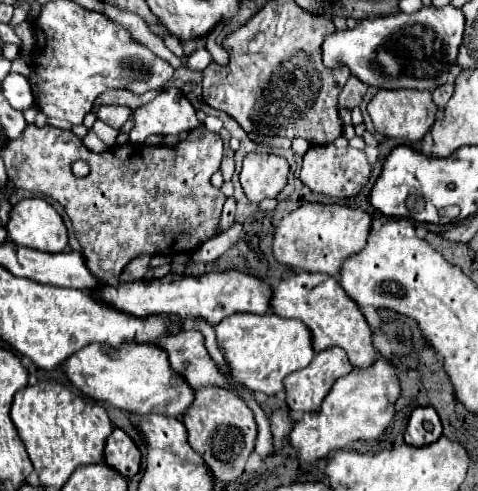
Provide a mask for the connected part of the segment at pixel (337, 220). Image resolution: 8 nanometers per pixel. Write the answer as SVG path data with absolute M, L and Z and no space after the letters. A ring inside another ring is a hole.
M302 203L296 211L286 215L274 231L272 251L274 257L292 267L294 271L306 273L326 273L338 277L342 263L362 251L372 229L372 215L360 209L344 205L324 205L324 203Z

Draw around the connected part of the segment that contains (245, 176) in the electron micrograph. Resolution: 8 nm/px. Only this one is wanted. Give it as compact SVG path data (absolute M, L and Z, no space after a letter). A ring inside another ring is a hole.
M248 153L240 171L240 183L252 203L276 197L288 179L288 161L272 153Z

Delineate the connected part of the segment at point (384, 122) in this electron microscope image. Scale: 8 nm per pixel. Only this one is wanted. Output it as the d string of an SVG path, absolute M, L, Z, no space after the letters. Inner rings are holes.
M380 89L368 103L368 113L374 123L374 129L386 137L398 137L406 139L410 143L422 141L422 137L428 133L432 123L436 121L436 105L432 101L430 91L416 91L416 89Z

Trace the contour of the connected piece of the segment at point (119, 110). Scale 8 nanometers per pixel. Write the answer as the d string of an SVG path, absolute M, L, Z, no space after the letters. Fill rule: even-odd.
M102 105L98 107L98 119L108 123L114 129L120 129L132 115L132 109L126 105Z

